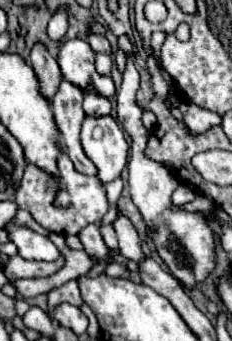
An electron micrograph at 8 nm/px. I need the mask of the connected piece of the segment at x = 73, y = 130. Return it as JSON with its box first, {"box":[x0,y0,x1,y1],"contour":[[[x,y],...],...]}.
{"box":[53,80,97,176],"contour":[[[63,80],[57,94],[53,96],[53,116],[61,132],[61,140],[67,146],[67,154],[73,160],[75,168],[85,176],[97,176],[97,166],[93,166],[93,162],[85,156],[79,142],[81,122],[85,118],[83,90]]]}

